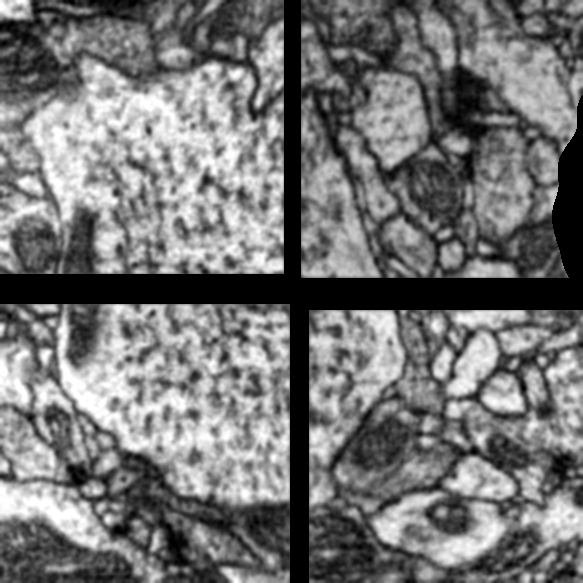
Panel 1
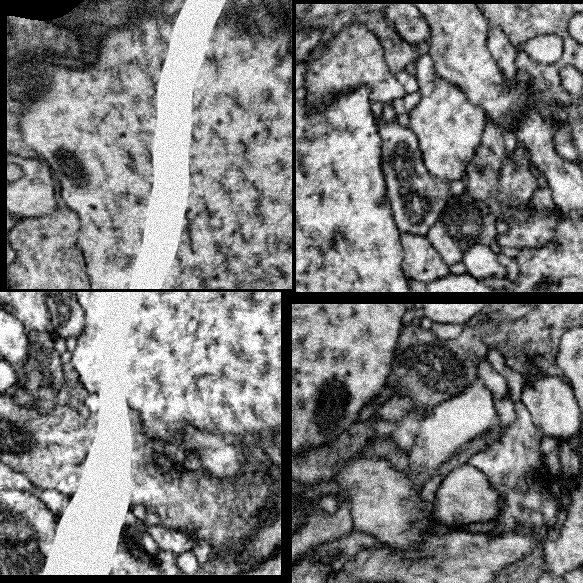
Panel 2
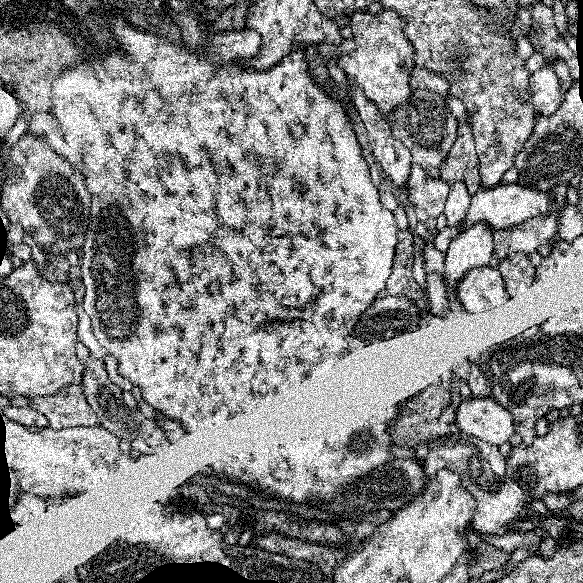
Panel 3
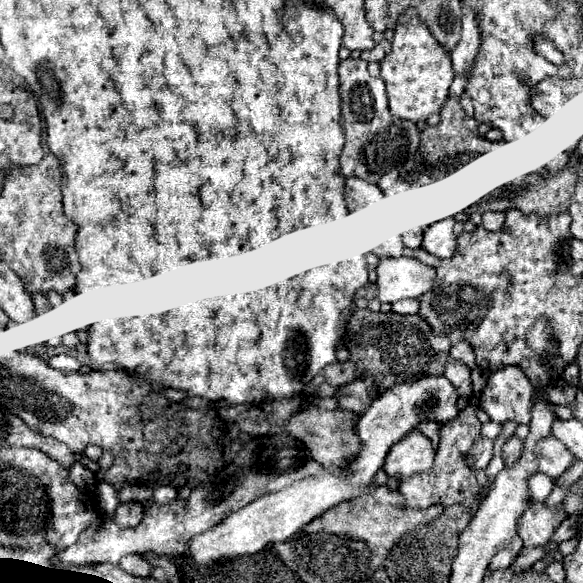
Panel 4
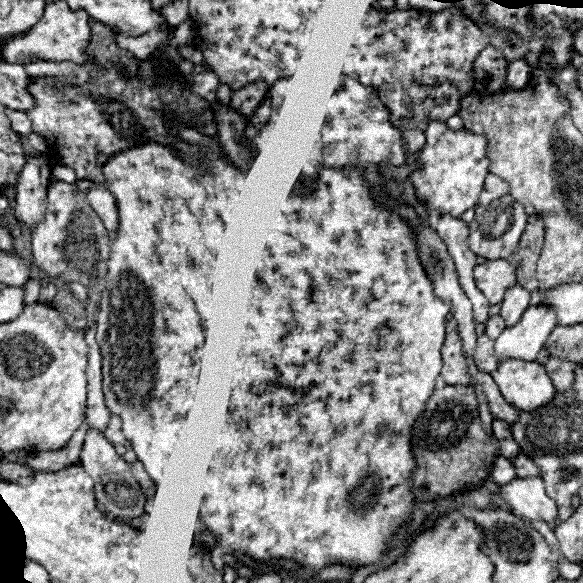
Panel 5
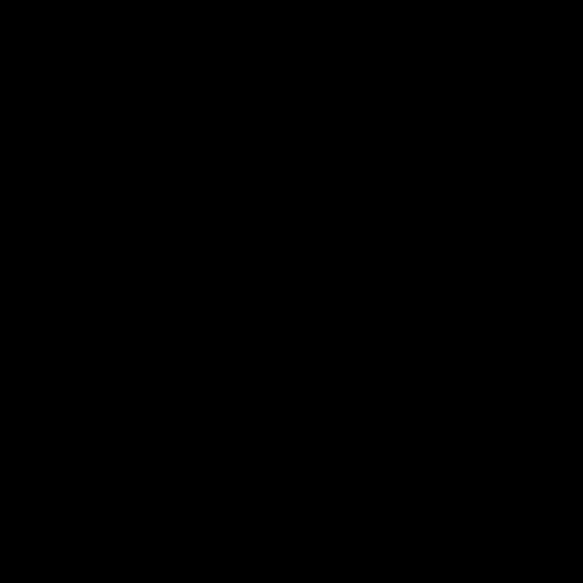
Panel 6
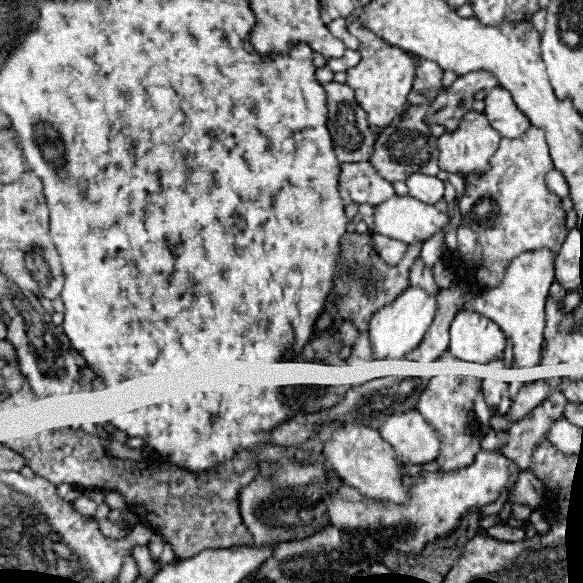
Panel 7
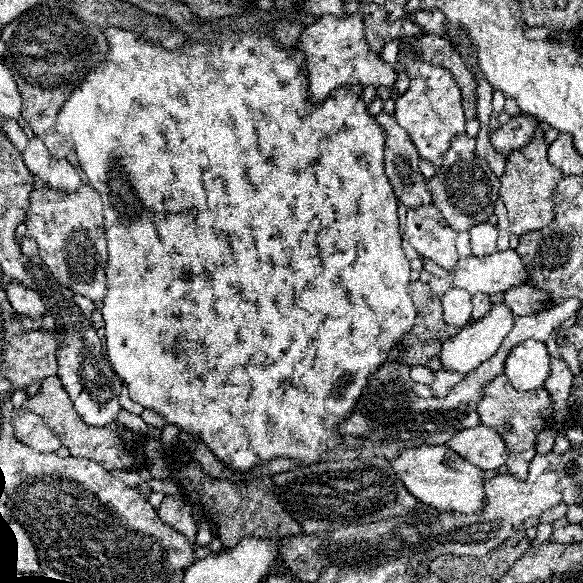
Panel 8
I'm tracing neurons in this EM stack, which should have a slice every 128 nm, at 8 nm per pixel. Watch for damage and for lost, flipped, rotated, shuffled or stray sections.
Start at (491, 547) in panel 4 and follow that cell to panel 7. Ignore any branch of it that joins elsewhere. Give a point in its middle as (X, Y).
(519, 304)

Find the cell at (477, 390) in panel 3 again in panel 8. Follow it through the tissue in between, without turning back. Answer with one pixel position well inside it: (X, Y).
(443, 381)

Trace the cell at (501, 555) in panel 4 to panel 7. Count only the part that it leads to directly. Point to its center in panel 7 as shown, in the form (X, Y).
(504, 532)

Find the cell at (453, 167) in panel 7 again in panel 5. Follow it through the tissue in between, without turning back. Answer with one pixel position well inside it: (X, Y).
(533, 143)

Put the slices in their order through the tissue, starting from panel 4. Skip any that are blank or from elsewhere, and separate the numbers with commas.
4, 2, 7, 8, 1, 3, 5

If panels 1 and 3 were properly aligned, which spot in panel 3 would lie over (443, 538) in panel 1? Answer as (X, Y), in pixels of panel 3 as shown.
(470, 487)

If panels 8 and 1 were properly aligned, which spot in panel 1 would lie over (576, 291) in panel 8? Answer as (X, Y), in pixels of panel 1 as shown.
(552, 330)

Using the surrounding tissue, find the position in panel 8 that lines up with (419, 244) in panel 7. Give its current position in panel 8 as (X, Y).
(477, 293)

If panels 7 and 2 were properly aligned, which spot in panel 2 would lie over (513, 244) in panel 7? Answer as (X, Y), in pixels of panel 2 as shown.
(572, 318)

